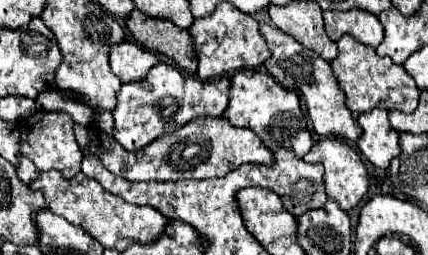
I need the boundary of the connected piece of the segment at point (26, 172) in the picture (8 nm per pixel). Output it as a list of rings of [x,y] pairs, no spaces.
[[[19,156],[17,174],[19,174],[19,178],[21,178],[25,184],[31,184],[33,178],[39,176],[39,170],[37,170],[37,166],[33,166],[33,162],[29,162],[25,156]]]

